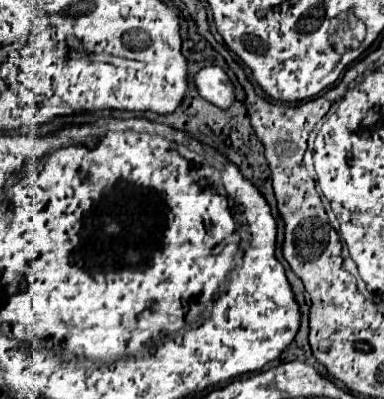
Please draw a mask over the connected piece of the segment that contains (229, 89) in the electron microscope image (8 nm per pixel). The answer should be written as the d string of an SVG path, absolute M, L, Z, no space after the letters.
M205 67L197 73L195 85L203 99L217 105L219 109L229 109L235 101L235 85L221 67Z

